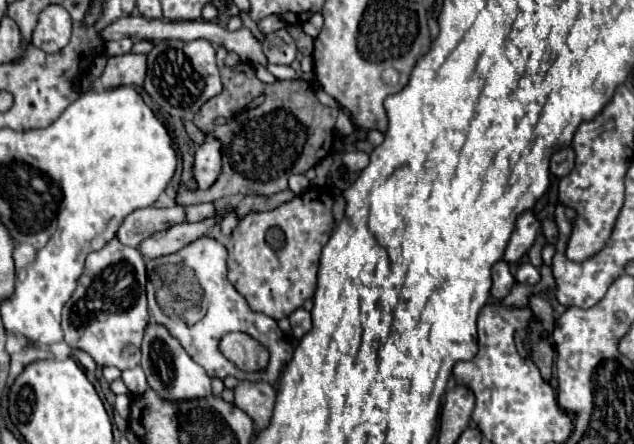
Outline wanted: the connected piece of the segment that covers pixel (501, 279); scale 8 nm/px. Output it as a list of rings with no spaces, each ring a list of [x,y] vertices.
[[[498,261],[492,267],[492,289],[490,289],[490,295],[494,299],[502,301],[512,291],[512,285],[514,285],[514,277],[512,277],[512,273],[508,269],[508,263]]]

